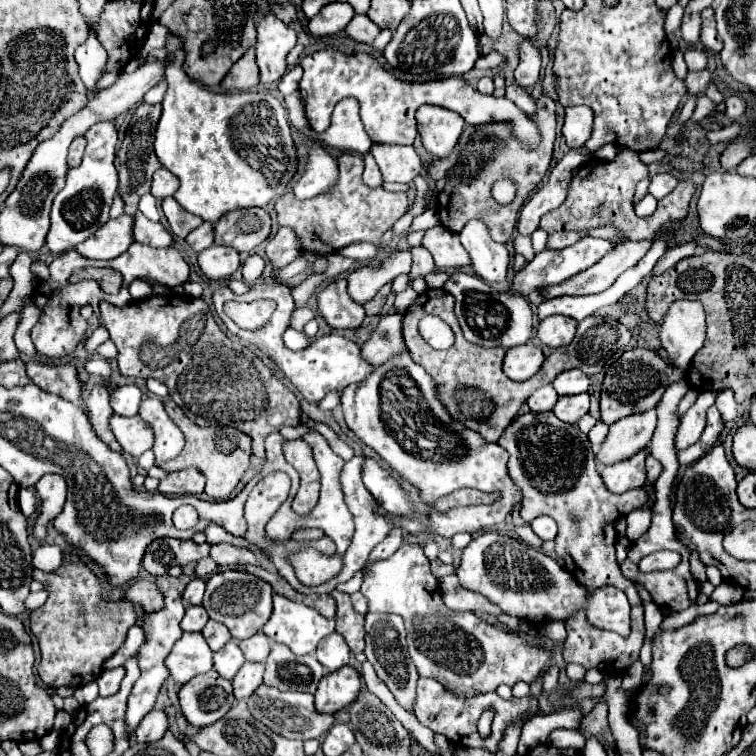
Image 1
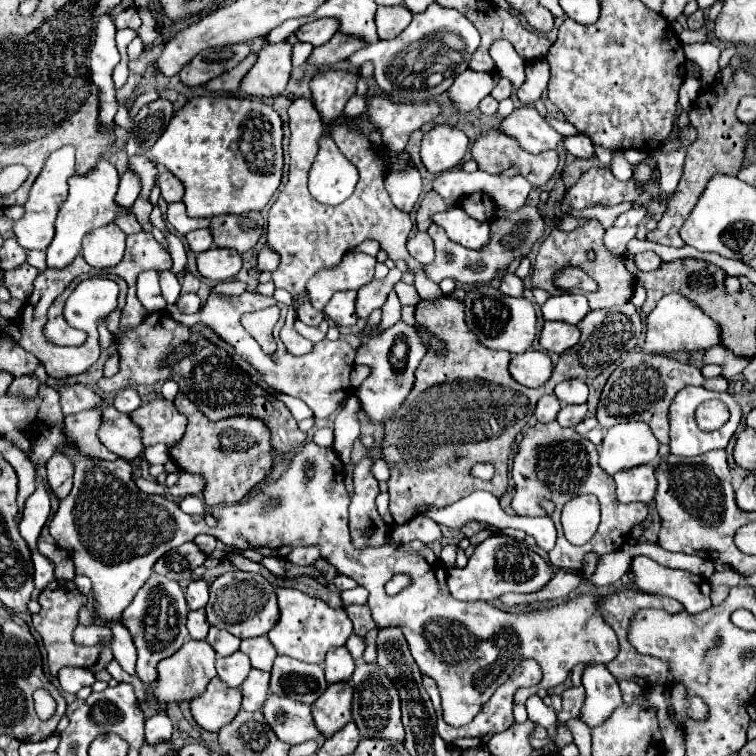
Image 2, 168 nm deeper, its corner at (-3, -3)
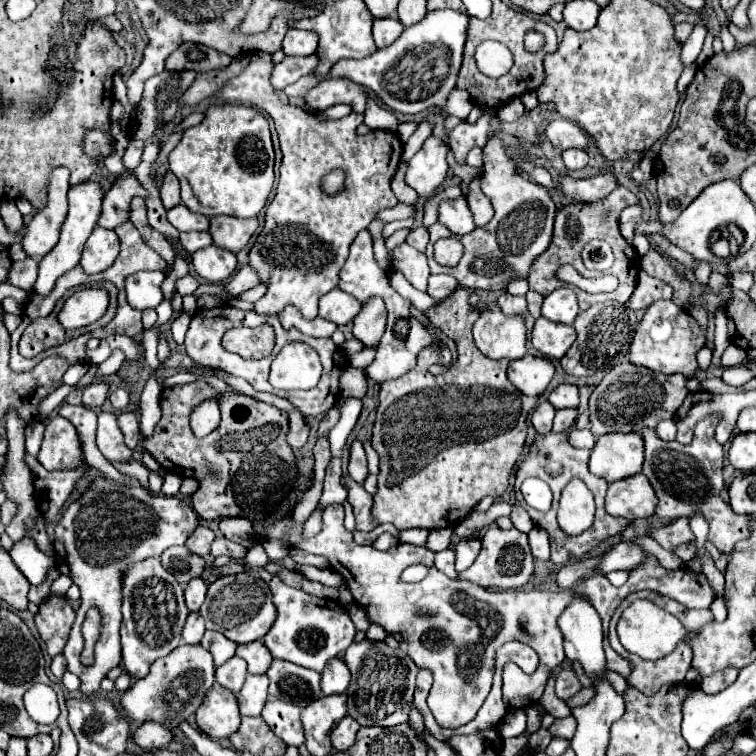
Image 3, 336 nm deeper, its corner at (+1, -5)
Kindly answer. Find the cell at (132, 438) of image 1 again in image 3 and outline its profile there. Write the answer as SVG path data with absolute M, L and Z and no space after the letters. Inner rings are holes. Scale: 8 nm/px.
M112 412L98 414L96 444L106 460L120 460L120 462L132 460L132 450L124 444L122 430L116 422L116 414L112 414Z

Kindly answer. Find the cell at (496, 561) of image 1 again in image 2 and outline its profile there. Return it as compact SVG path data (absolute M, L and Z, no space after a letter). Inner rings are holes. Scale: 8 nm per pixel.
M494 534L488 536L482 544L476 546L464 568L448 570L448 586L450 594L456 600L488 600L506 594L506 592L536 592L548 584L552 578L552 566L542 560L528 544L522 544L510 536Z

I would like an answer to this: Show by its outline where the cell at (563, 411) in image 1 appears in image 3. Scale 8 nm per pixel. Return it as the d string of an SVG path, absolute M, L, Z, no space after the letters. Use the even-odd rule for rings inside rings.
M558 410L554 418L554 432L568 432L576 422L578 410Z

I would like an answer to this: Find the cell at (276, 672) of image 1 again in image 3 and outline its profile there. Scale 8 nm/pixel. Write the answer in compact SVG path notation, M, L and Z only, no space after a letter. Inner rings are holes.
M274 660L268 668L270 678L270 698L292 702L306 708L310 702L318 700L322 694L320 674L286 660Z

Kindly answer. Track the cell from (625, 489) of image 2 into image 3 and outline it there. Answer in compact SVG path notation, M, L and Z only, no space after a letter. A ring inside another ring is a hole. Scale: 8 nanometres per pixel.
M634 474L632 478L622 478L608 486L606 512L628 520L648 518L654 514L656 502L658 500L648 478L644 478L644 474Z

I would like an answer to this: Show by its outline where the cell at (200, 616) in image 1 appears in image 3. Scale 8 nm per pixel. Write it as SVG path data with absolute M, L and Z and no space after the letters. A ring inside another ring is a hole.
M190 612L182 630L182 638L186 644L198 644L204 636L204 618L198 612Z

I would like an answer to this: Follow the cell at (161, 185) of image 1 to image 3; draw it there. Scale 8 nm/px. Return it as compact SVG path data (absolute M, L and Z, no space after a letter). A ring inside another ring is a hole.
M170 172L164 174L162 186L160 186L160 198L162 198L166 210L170 210L172 206L180 204L180 184L178 184L178 180Z

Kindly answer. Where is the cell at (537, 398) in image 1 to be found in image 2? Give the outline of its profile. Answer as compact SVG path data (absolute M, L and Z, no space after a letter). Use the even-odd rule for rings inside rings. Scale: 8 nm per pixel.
M542 396L536 406L536 418L538 418L538 422L548 424L556 418L558 410L560 410L560 402L556 400L556 396Z

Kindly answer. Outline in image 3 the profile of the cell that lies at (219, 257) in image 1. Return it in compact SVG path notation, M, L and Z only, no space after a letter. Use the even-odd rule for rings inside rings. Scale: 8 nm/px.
M206 246L192 254L192 264L200 278L204 278L210 284L218 284L230 278L230 274L234 272L236 256L218 246Z

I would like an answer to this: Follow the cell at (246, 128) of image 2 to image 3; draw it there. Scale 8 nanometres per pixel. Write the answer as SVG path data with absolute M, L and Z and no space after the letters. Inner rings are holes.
M212 104L204 112L204 120L182 134L182 140L168 156L170 172L180 180L182 202L208 218L228 214L236 218L256 218L264 208L274 184L274 150L268 130L268 120L252 106L242 104Z

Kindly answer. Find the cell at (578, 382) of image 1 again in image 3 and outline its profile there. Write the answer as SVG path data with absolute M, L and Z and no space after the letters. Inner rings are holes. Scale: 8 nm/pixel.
M560 384L550 392L548 400L558 410L560 408L578 408L578 388L574 384Z

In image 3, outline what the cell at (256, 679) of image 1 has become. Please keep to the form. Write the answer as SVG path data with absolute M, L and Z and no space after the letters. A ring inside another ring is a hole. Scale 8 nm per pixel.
M246 676L242 690L238 692L238 706L242 716L260 716L268 696L268 678L266 676Z

